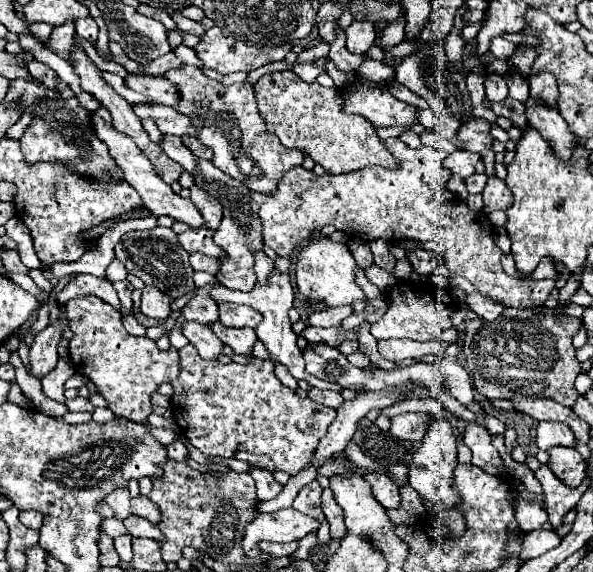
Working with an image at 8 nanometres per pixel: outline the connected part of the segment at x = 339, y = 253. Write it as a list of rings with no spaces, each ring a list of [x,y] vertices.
[[[329,239],[323,241],[311,241],[297,259],[295,269],[295,283],[299,287],[299,293],[307,301],[323,301],[325,309],[333,309],[339,305],[353,305],[355,301],[367,301],[367,295],[355,281],[355,269],[357,263],[353,255],[349,253],[347,245],[333,243]]]

